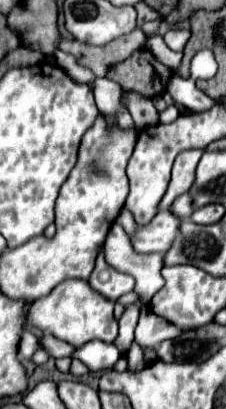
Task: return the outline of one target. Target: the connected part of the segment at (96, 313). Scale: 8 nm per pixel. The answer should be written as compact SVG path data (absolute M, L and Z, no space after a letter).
M68 280L56 286L48 296L34 300L28 310L28 322L40 328L44 334L52 334L76 348L90 340L114 342L118 336L118 322L114 318L114 302L96 294L86 280Z

